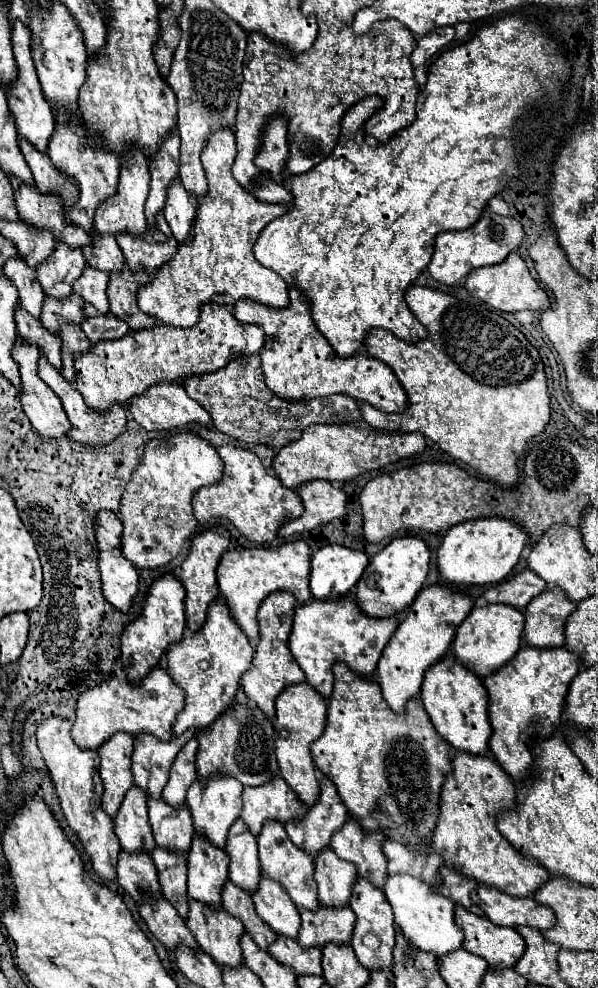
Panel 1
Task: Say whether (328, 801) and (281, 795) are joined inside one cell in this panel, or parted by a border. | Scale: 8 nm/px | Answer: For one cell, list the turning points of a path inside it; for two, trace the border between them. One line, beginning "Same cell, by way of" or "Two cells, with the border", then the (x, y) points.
Two cells, with the border (284, 823), (297, 822), (298, 819), (302, 819), (302, 817), (305, 816), (306, 811), (308, 809)

